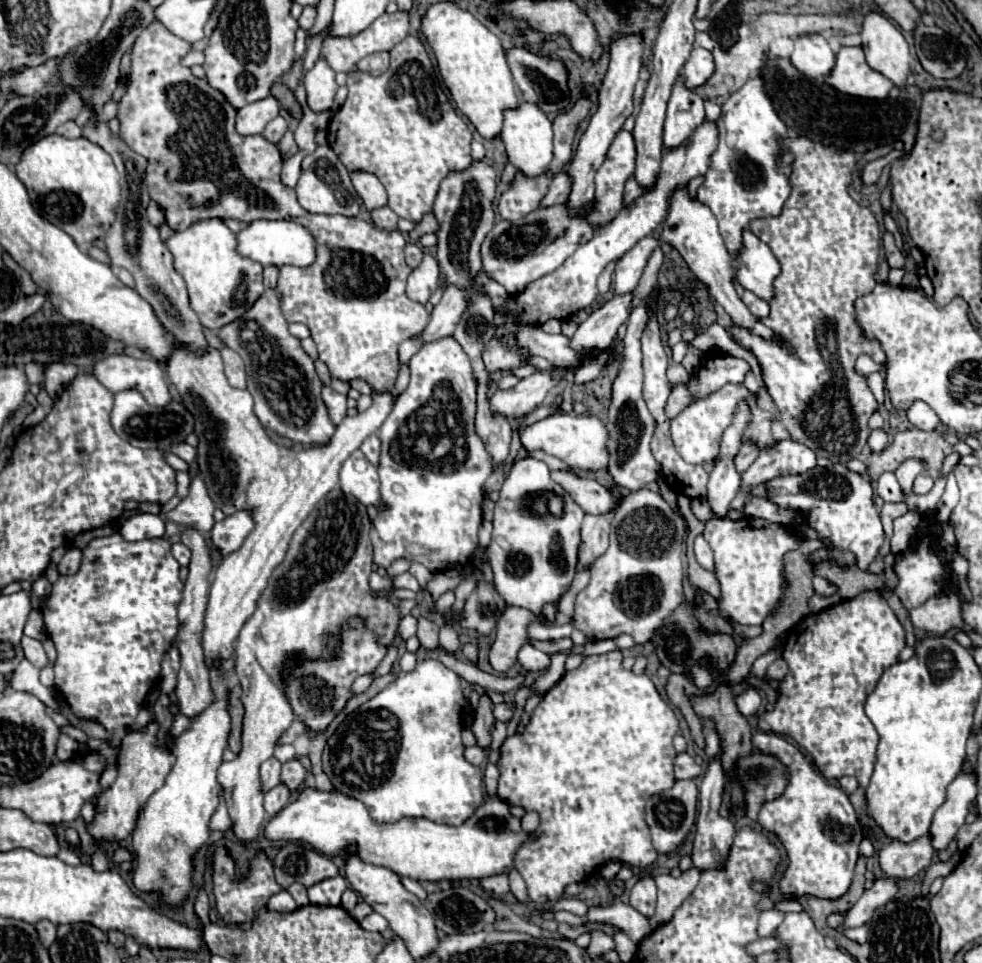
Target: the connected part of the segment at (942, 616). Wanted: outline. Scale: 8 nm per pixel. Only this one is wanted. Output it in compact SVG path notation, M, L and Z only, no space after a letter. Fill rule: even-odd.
M956 592L932 596L924 604L910 608L908 616L914 628L932 634L946 634L952 628L964 626L964 620L960 616L960 598Z

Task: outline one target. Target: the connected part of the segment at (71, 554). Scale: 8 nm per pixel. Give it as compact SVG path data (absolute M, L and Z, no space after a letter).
M70 548L70 550L62 556L62 560L60 560L60 564L58 564L58 572L60 572L60 574L76 574L80 562L82 562L82 552L80 552L78 548Z

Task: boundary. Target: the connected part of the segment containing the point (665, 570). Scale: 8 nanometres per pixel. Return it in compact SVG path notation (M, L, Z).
M640 488L628 492L620 504L614 526L610 530L608 550L592 564L590 584L576 596L574 626L584 632L586 640L616 638L618 634L628 634L636 644L646 644L654 632L664 624L664 620L680 606L682 594L682 544L684 544L684 518L676 514L668 502L650 488Z

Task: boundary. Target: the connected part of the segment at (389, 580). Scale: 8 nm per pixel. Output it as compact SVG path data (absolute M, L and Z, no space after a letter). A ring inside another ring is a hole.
M372 572L372 576L370 576L370 588L372 588L374 592L384 592L384 594L396 596L396 598L400 598L400 600L402 600L402 598L412 598L412 592L394 586L394 578L392 578L392 576L380 576L378 572Z

